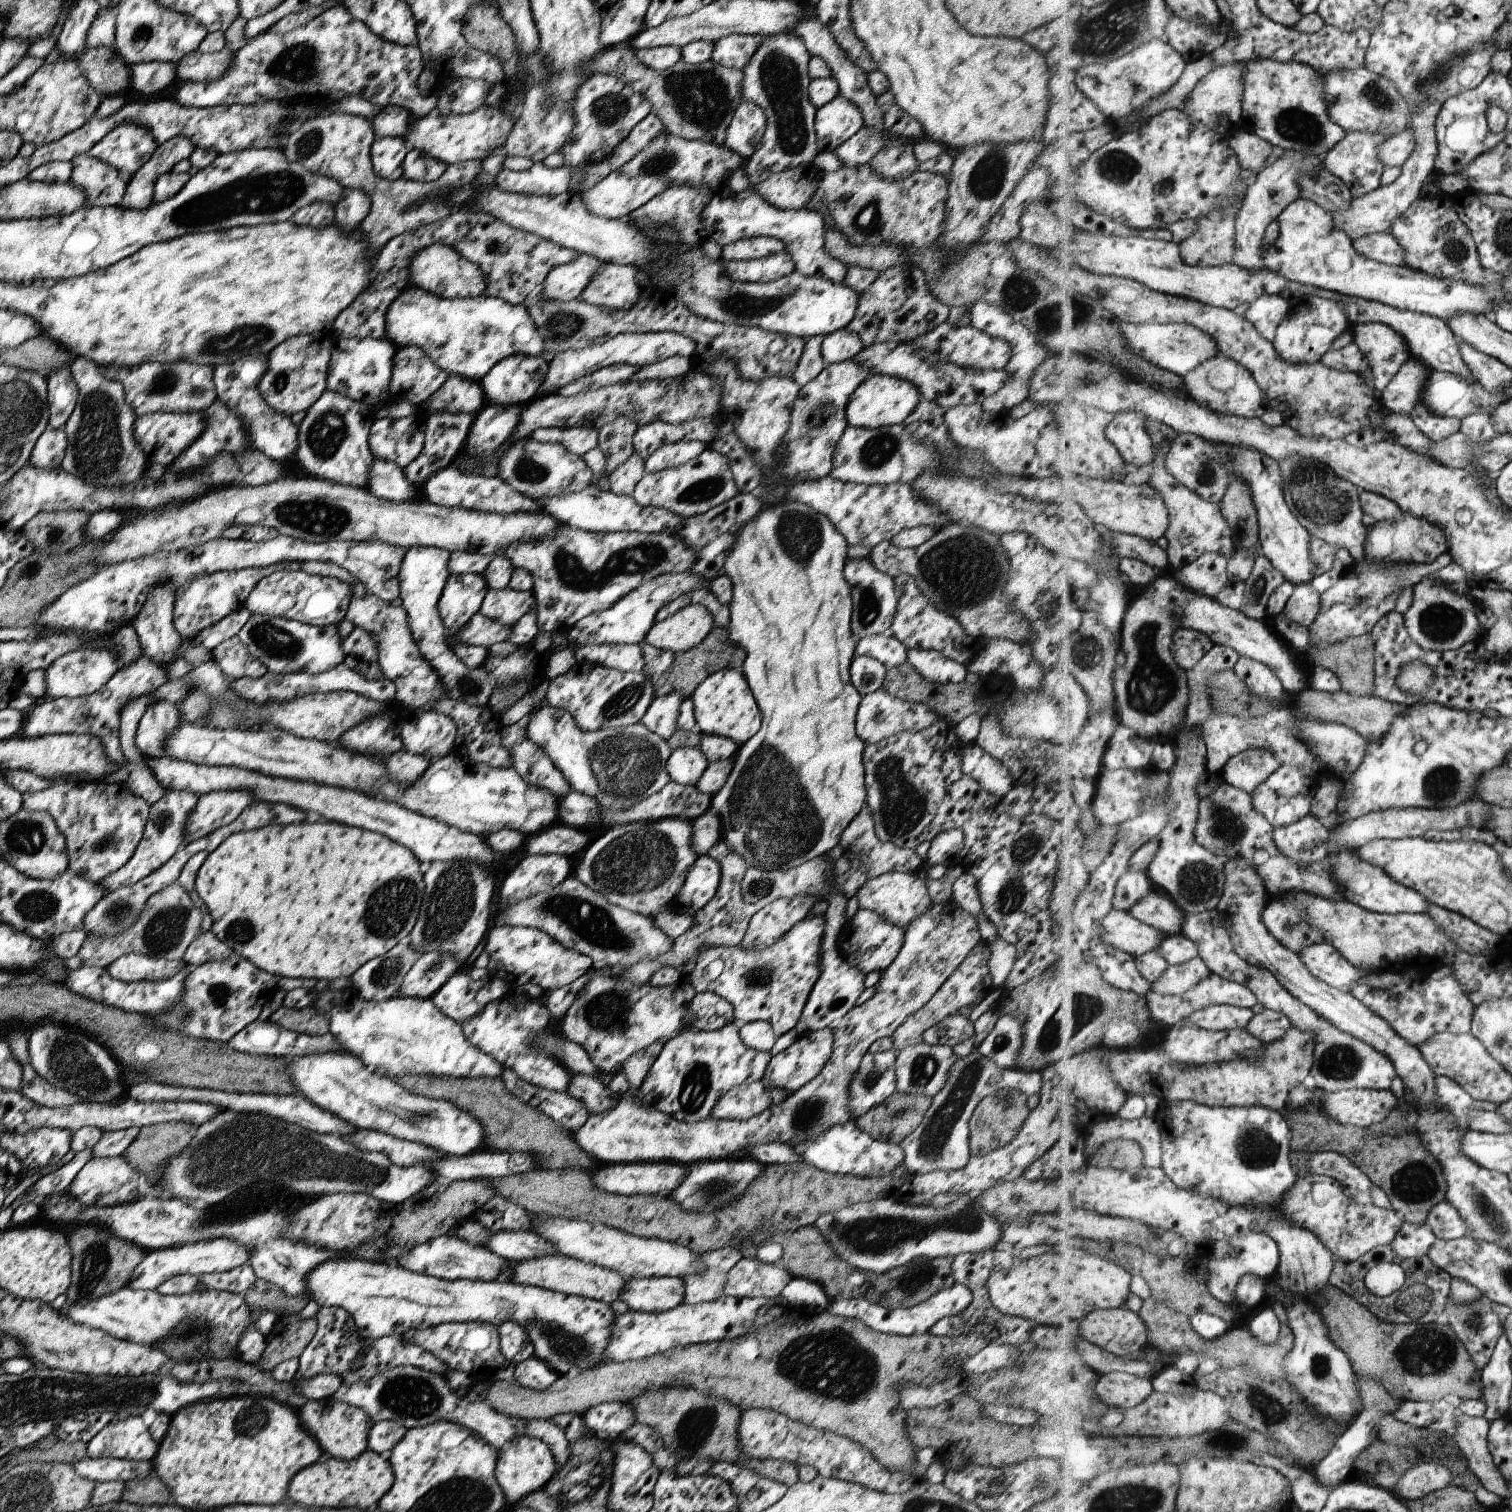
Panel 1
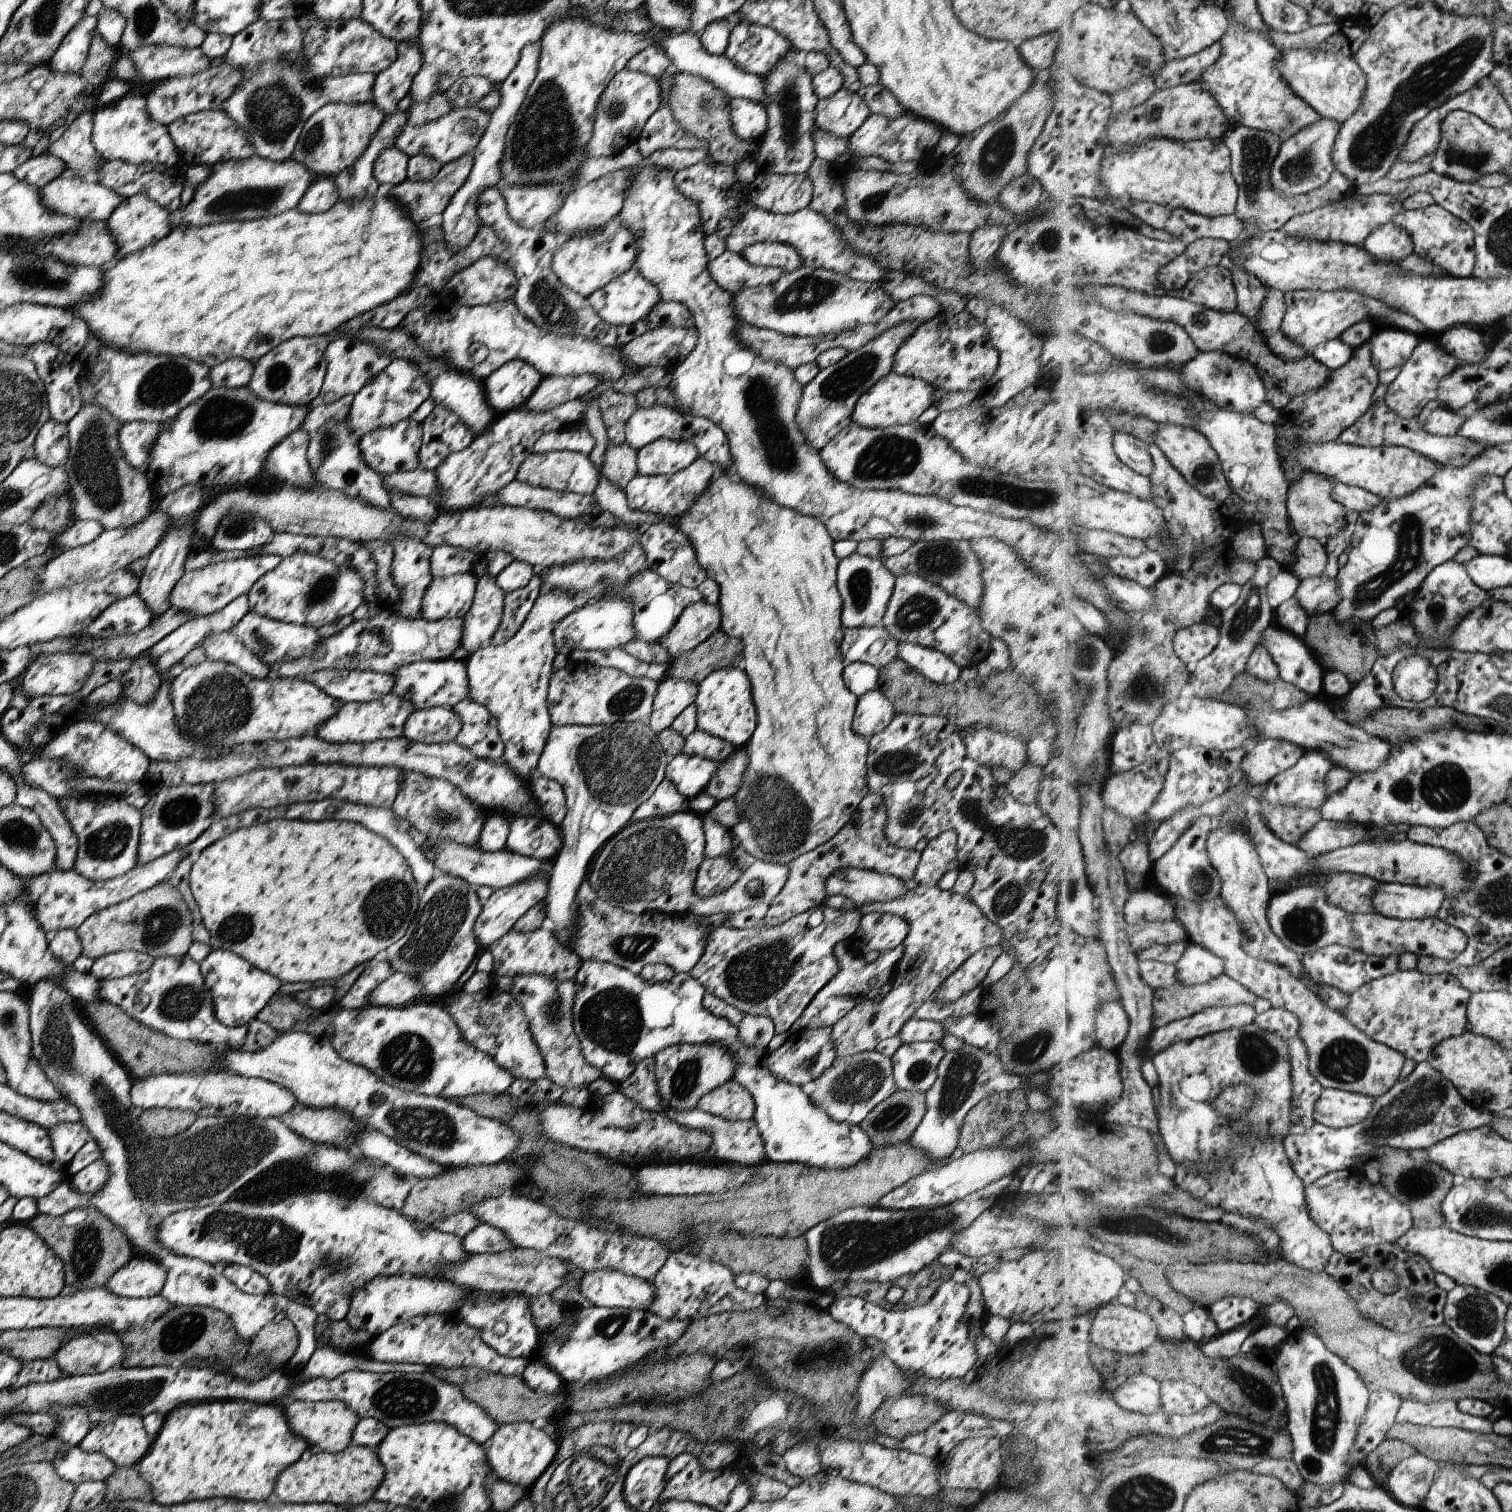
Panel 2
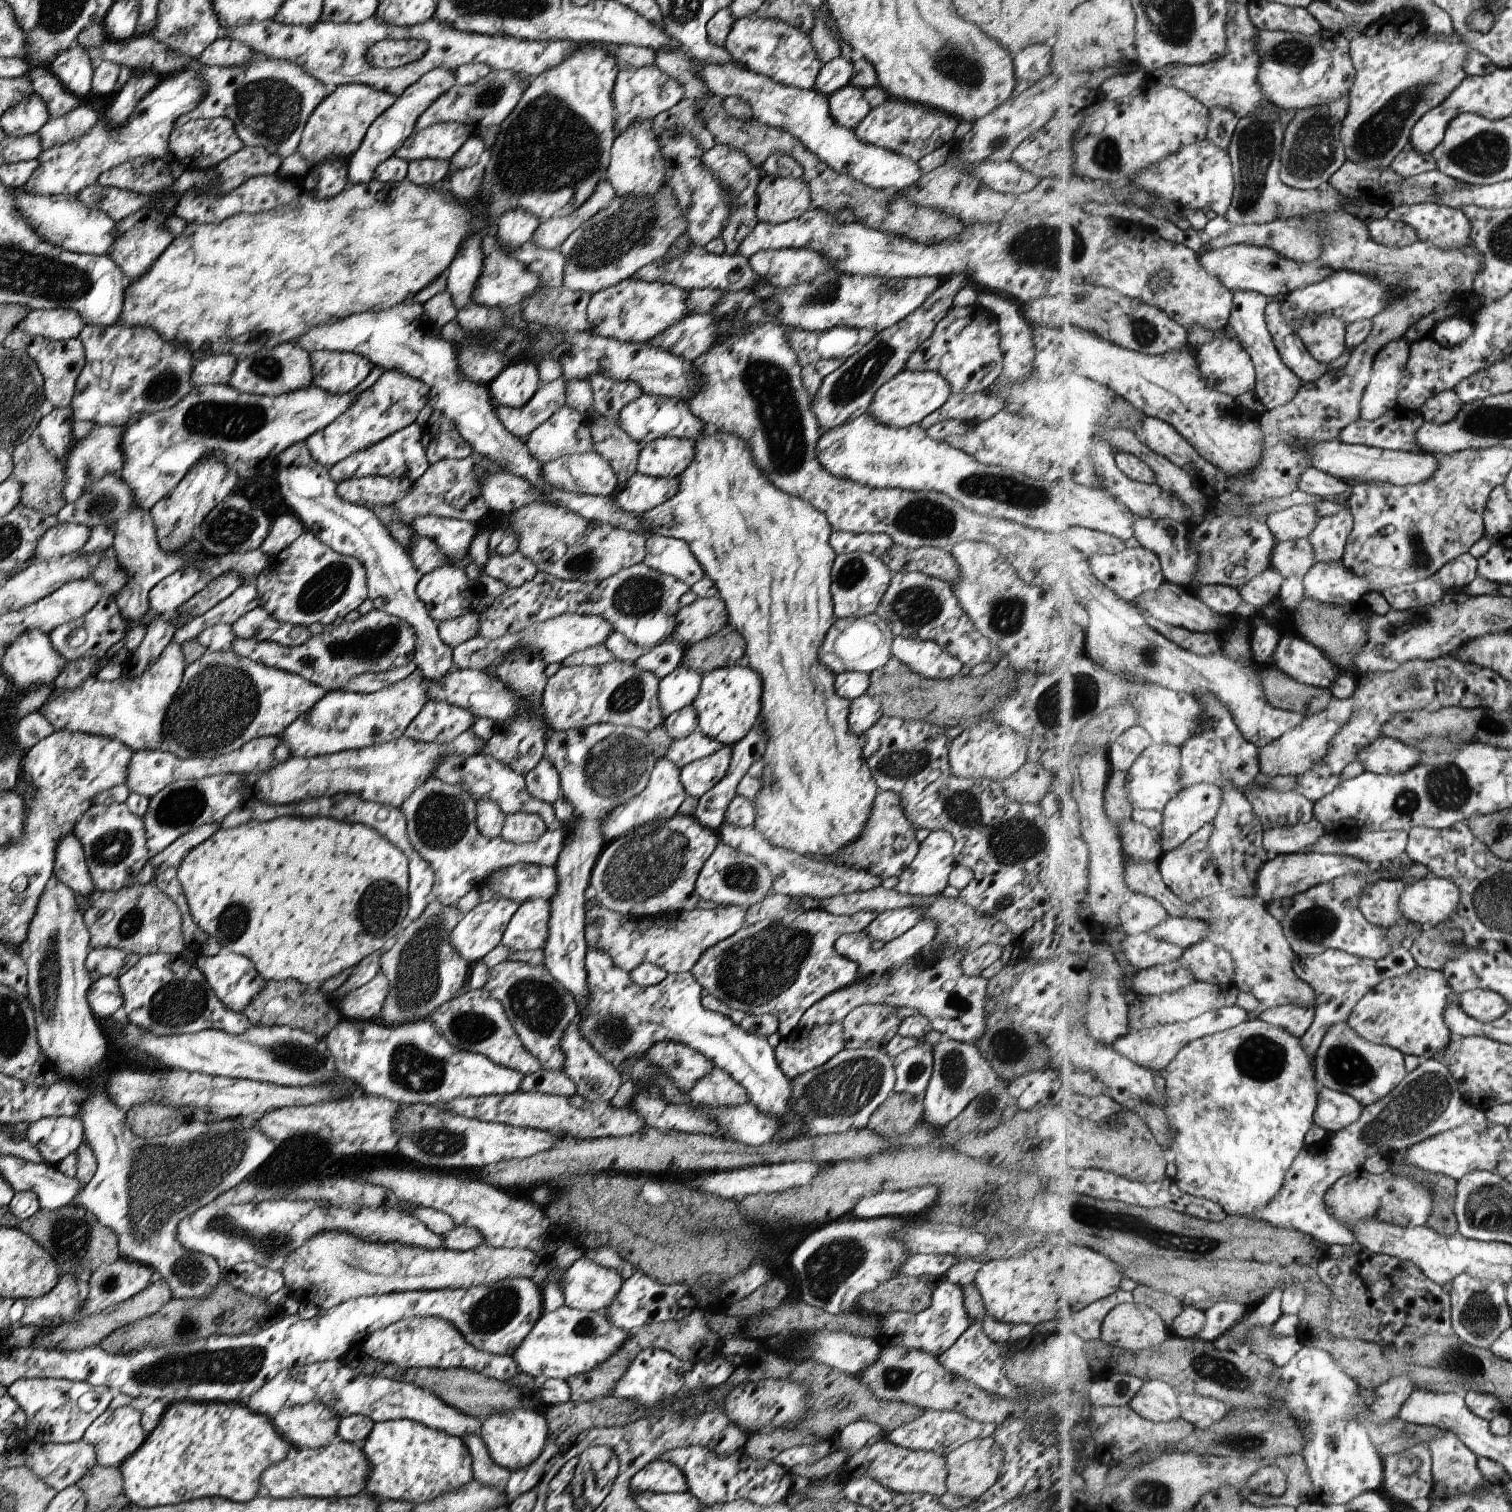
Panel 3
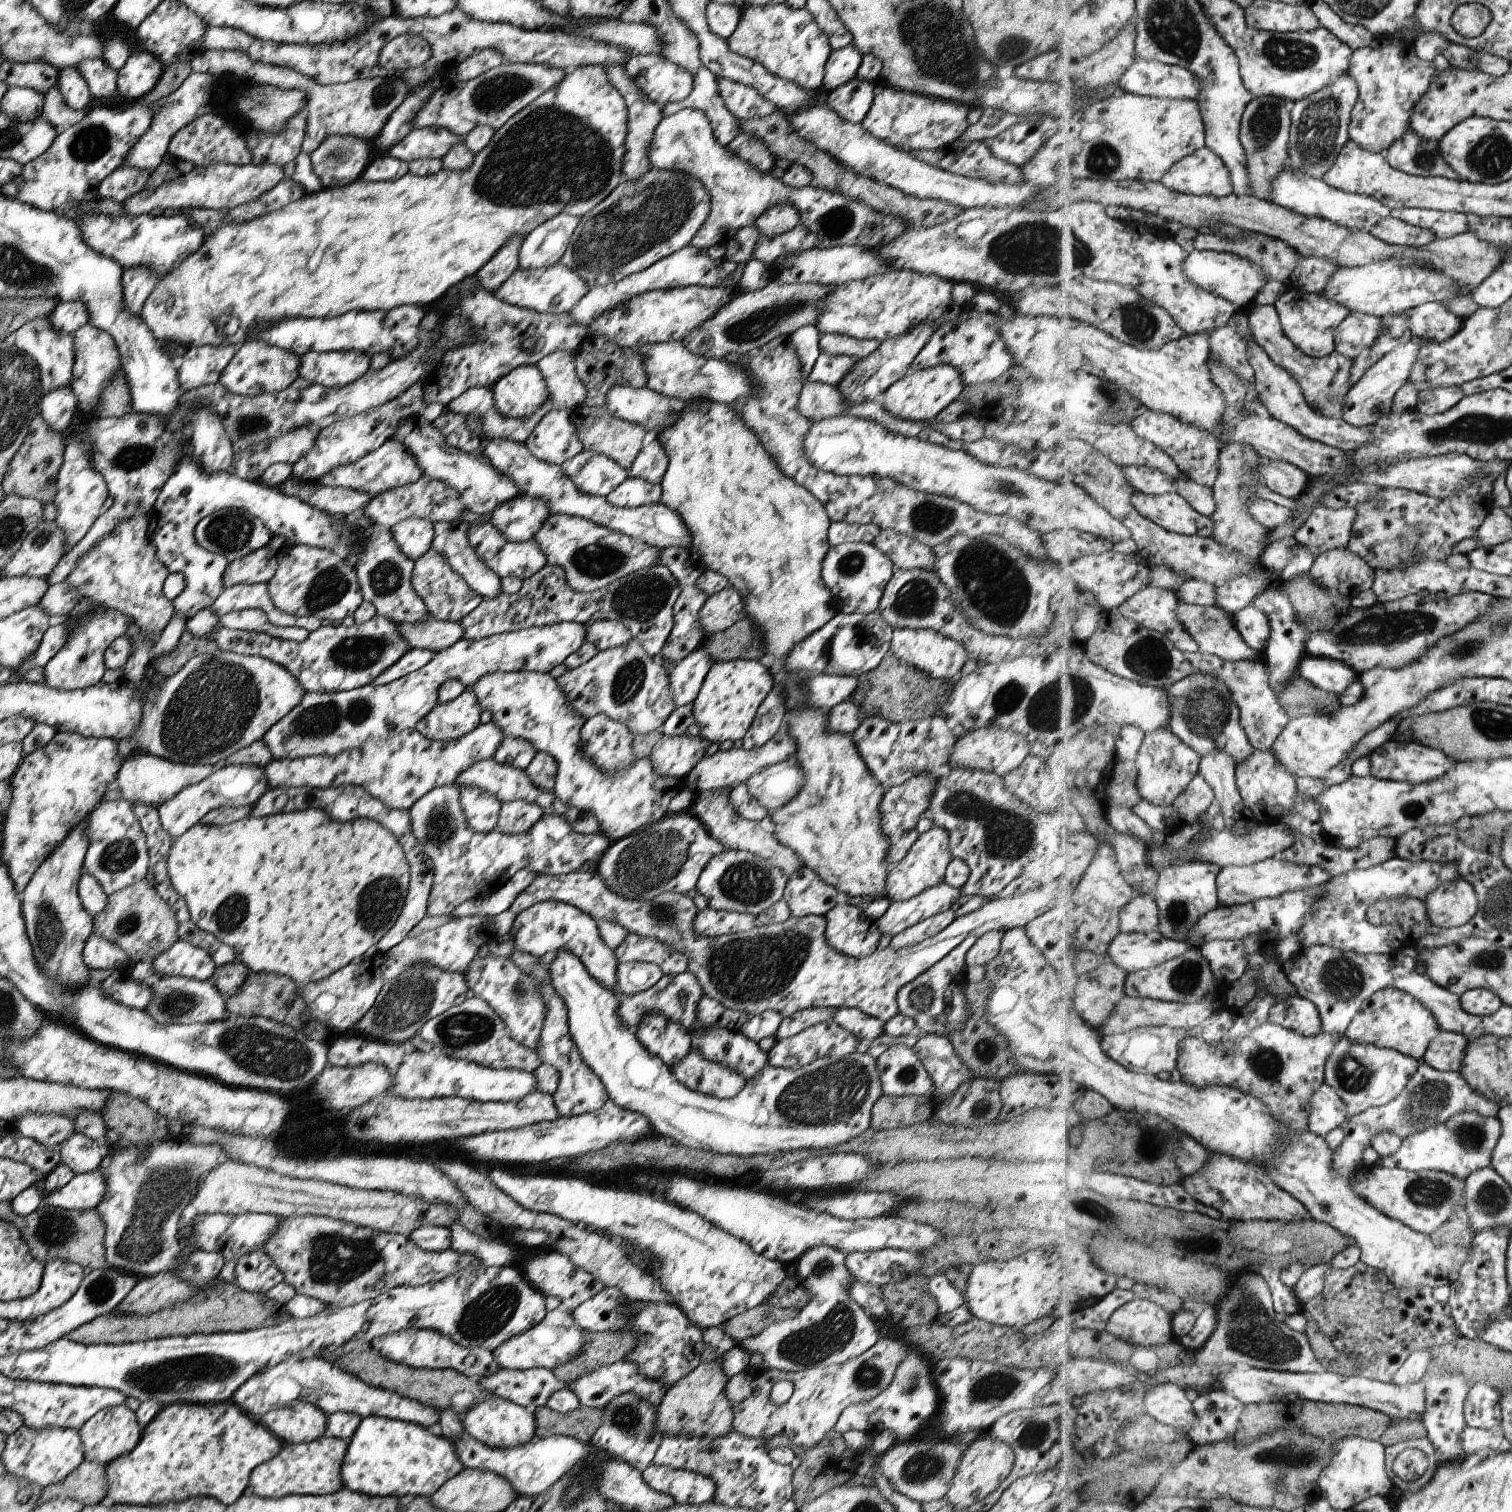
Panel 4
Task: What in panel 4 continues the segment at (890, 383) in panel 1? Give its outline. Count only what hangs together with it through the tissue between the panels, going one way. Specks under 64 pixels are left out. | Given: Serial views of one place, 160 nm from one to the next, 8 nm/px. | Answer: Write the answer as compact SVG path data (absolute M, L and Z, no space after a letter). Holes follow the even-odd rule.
M935 365L907 372L883 391L883 407L893 418L904 421L930 421L944 406L960 398L963 386L958 370L949 365Z

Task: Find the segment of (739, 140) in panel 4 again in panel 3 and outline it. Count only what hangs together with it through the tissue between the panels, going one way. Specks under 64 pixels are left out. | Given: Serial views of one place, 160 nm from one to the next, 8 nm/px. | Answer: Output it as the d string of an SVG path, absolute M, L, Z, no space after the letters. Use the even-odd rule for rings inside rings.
M713 145L700 156L700 162L707 168L715 180L723 189L728 191L728 202L732 205L729 209L724 227L721 229L720 237L725 245L725 253L737 253L736 248L740 240L755 226L758 221L756 209L756 186L762 176L760 167L754 167L746 157L745 152L736 151L723 145Z

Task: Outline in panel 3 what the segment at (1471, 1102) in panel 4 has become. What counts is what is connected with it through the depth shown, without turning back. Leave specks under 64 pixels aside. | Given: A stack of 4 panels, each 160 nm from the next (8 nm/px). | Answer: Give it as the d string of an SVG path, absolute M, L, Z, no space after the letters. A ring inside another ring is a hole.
M1437 1058L1423 1059L1421 1072L1419 1072L1419 1068L1412 1072L1411 1067L1411 1074L1407 1073L1407 1076L1405 1076L1405 1106L1403 1106L1403 1082L1400 1082L1400 1085L1387 1095L1387 1098L1383 1098L1383 1100L1373 1104L1366 1104L1361 1118L1356 1123L1346 1126L1330 1136L1326 1136L1322 1141L1312 1146L1306 1144L1301 1149L1300 1156L1296 1158L1291 1169L1288 1170L1284 1188L1272 1200L1271 1205L1264 1206L1264 1209L1259 1209L1247 1217L1265 1221L1282 1229L1298 1230L1311 1234L1313 1238L1321 1243L1340 1244L1348 1247L1356 1241L1356 1236L1345 1225L1337 1222L1337 1219L1332 1214L1329 1214L1325 1204L1328 1189L1336 1184L1337 1179L1351 1174L1357 1175L1360 1171L1366 1170L1366 1162L1375 1155L1385 1156L1392 1150L1403 1152L1439 1133L1444 1133L1461 1125L1485 1121L1485 1111L1473 1106L1464 1097L1464 1094L1460 1091L1460 1084L1453 1076L1452 1070L1449 1070L1449 1067L1445 1066L1445 1063L1437 1060Z

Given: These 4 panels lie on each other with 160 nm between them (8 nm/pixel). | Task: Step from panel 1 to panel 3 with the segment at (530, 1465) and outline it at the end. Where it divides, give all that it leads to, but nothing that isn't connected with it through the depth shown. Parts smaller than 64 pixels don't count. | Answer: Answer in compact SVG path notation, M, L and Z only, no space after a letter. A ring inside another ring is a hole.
M525 1408L494 1412L482 1420L480 1439L484 1442L490 1459L501 1468L516 1471L533 1463L542 1453L543 1447L549 1440L546 1420L536 1413Z

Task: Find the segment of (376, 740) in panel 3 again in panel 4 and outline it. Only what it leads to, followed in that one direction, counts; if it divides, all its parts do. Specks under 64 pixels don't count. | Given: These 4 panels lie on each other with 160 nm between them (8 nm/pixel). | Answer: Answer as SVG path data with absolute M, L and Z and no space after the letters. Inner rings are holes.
M561 621L560 623L532 626L528 629L497 633L479 640L459 639L446 649L441 649L421 668L407 673L386 685L363 685L359 688L341 692L306 692L303 698L281 720L278 720L262 736L264 746L271 752L273 759L298 759L313 755L335 756L341 751L351 750L363 744L369 738L388 739L399 734L401 730L413 729L415 723L427 714L437 704L438 686L447 678L457 679L468 688L472 682L477 682L480 676L495 671L519 672L535 671L548 673L554 666L561 664L563 659L574 653L586 642L585 623Z

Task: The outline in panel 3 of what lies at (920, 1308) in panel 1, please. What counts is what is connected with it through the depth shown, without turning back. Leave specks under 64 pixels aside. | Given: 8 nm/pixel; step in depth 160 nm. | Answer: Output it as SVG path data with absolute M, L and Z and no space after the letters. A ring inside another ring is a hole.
M940 1279L930 1296L929 1306L920 1313L903 1313L891 1311L879 1318L878 1329L873 1340L880 1346L903 1347L907 1350L923 1351L937 1358L959 1338L959 1335L970 1325L970 1320L963 1309L963 1293L959 1283Z

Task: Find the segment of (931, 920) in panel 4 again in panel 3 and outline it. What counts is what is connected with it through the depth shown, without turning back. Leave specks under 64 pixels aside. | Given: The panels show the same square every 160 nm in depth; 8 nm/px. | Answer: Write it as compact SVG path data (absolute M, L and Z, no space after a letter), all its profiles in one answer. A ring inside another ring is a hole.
M921 919L879 950L869 948L871 940L863 931L839 935L835 939L834 949L839 956L856 964L856 979L808 1006L801 1018L798 1018L796 1030L809 1032L816 1026L840 1023L853 1008L879 1003L890 1007L912 1008L916 1014L925 1015L931 1028L944 1038L960 1043L978 1043L986 1029L984 996L988 980L979 976L968 977L961 972L963 953L955 953L922 969L915 968L913 956L931 942L934 934L935 923L930 919Z

